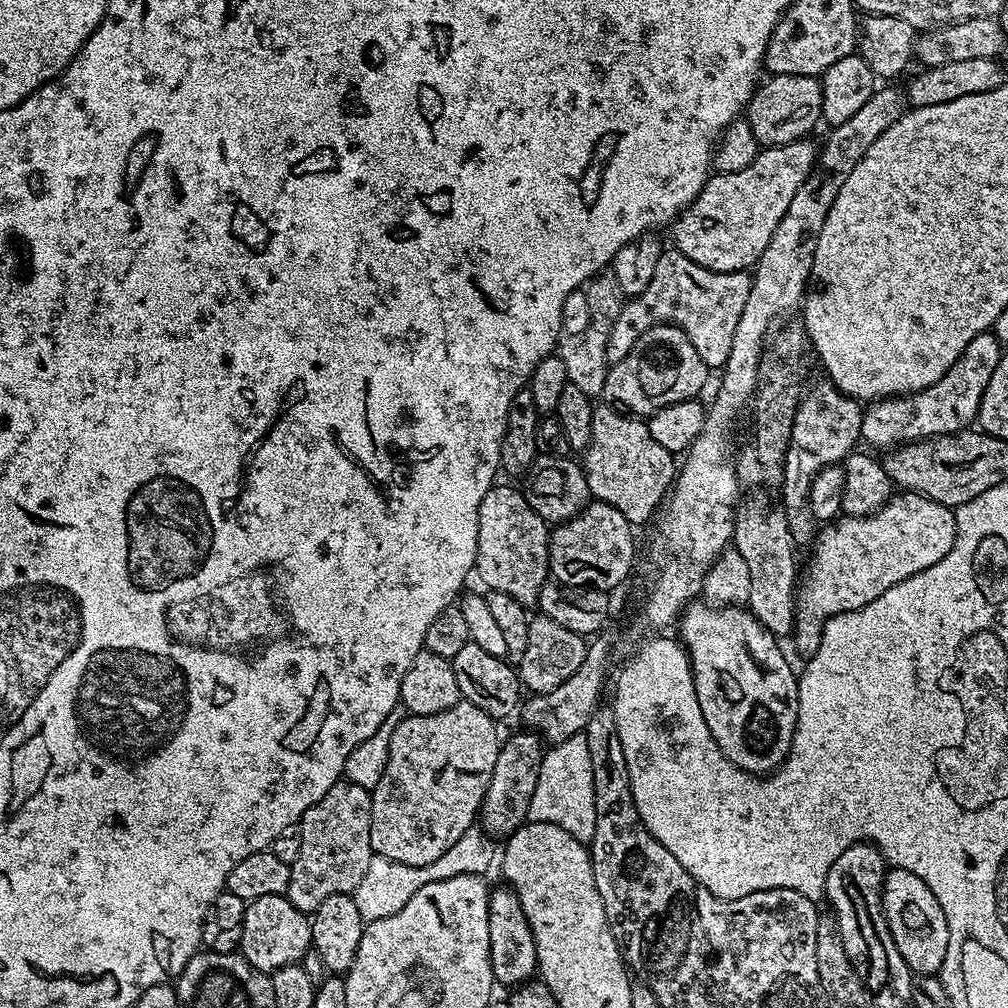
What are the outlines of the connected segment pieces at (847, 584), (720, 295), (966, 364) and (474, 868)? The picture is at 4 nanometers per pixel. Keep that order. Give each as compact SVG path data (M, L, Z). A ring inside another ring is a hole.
M905 491L893 494L877 512L871 512L868 516L844 516L821 527L811 545L812 557L808 560L808 569L805 572L803 569L796 594L794 641L796 640L797 654L801 658L807 658L816 653L824 624L832 616L853 612L874 602L874 598L878 598L878 594L886 594L890 586L898 586L898 582L946 558L946 554L950 554L954 546L955 537L956 514L953 509L942 506L925 496Z
M675 250L661 251L650 284L621 307L618 322L614 322L614 330L610 330L610 342L606 342L609 365L622 362L640 335L655 324L673 324L694 342L694 350L698 350L709 370L723 369L730 358L730 346L734 346L738 318L742 318L746 298L750 298L752 277L747 271L684 272L684 264L689 262L690 258Z
M991 331L978 334L978 338L974 338L974 342L970 342L970 346L966 346L966 350L962 350L958 362L954 362L954 366L950 366L950 370L946 370L946 374L942 378L938 378L938 382L934 382L934 386L911 396L885 398L869 403L866 415L862 418L861 441L865 445L868 443L869 449L891 450L900 447L901 444L927 440L929 436L949 436L955 432L965 431L971 425L968 423L973 423L976 420L982 398L987 394L990 386L990 377L994 375L1001 355L1002 345Z
M473 826L442 854L442 858L434 858L432 864L426 866L406 866L402 862L394 862L390 858L382 858L373 855L370 865L367 866L365 874L358 886L355 887L351 898L361 914L365 923L378 918L390 918L390 914L398 914L422 886L430 886L430 882L442 882L446 878L458 878L460 874L479 876L487 873L487 868L492 864L493 841L479 827Z

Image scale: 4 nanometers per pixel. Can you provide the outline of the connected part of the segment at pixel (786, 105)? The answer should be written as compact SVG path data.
M769 75L752 93L746 109L746 119L750 130L754 130L754 138L762 146L777 148L795 140L803 140L809 135L808 131L822 117L822 90L820 81L814 76L785 76Z

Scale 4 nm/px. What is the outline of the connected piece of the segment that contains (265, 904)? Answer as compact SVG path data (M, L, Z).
M266 894L266 898L247 901L242 918L242 938L239 951L260 972L274 973L282 967L300 964L308 948L312 947L312 921L298 906L289 902L287 895Z

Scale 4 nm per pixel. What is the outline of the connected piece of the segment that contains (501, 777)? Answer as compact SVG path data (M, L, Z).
M524 730L519 731L501 743L498 762L494 762L488 789L480 806L479 827L492 838L507 838L528 820L530 798L534 798L534 786L538 786L538 774L544 761L545 745L535 735Z

